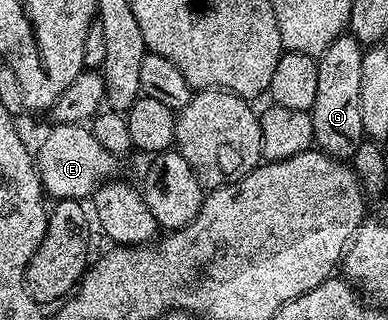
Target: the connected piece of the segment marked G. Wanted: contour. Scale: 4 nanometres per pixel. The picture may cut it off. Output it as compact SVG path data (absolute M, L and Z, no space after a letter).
M344 35L333 39L317 60L317 99L310 109L315 145L330 157L350 159L365 139L361 127L361 59L365 52L356 37Z

